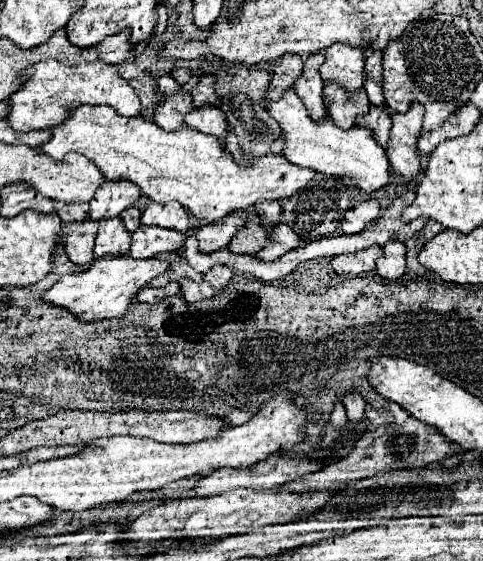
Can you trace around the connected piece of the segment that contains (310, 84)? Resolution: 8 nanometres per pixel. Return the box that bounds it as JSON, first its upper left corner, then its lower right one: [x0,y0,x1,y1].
[294,52,326,122]

